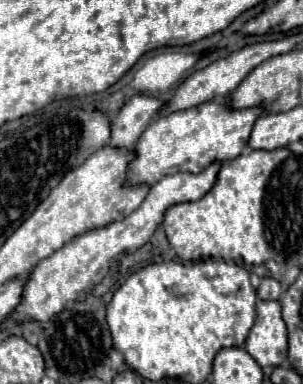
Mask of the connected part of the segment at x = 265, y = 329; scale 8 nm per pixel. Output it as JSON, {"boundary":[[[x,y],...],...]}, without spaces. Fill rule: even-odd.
{"boundary":[[[257,300],[257,320],[247,336],[245,350],[257,360],[257,364],[263,366],[281,366],[287,360],[287,326],[281,318],[281,306],[279,302],[265,302]]]}

